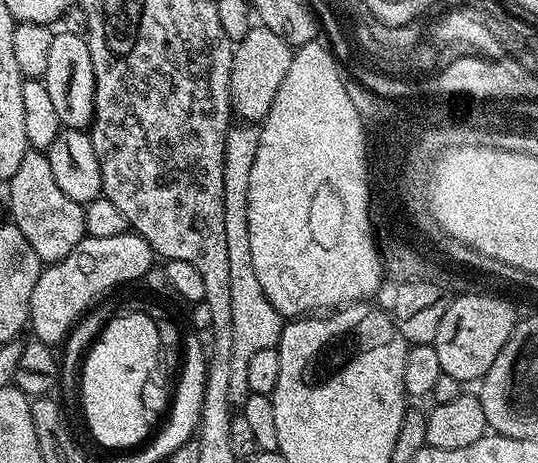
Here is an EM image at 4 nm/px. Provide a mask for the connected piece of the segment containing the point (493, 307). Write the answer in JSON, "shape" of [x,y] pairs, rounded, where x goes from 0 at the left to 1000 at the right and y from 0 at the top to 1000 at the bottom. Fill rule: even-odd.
{"shape":[[[853,635],[833,654],[827,687],[820,687],[820,704],[812,704],[807,739],[823,810],[849,816],[855,825],[896,823],[909,790],[916,790],[924,765],[931,765],[957,708],[961,680],[946,650],[920,637]]]}

